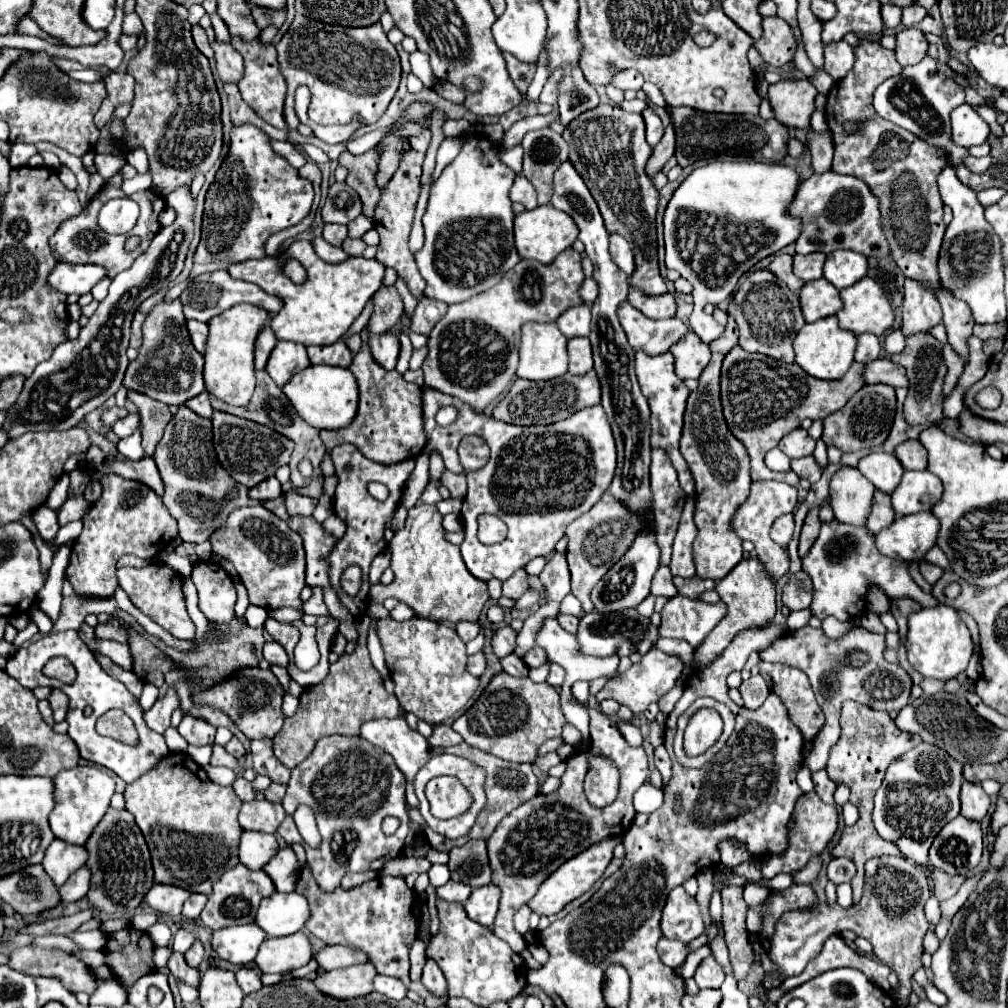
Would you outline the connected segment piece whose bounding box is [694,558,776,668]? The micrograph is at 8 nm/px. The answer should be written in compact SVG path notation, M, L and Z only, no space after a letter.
M744 558L730 574L726 574L724 580L718 580L716 592L720 594L722 602L726 602L728 612L718 622L718 626L712 630L712 634L706 638L706 642L694 652L694 666L698 666L698 668L702 668L706 662L714 660L732 642L732 638L740 630L768 624L776 614L774 582L770 582L770 578L766 578L766 572L762 570L762 564L756 558Z

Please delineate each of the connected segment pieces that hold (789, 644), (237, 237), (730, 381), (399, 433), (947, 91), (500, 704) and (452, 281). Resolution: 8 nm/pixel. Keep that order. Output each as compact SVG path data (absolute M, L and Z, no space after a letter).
M804 626L800 630L788 630L784 636L780 636L772 646L768 646L766 650L760 652L760 660L764 662L780 662L792 668L802 670L812 684L812 690L816 694L816 702L820 704L820 708L824 710L826 722L822 726L822 730L818 732L816 740L814 740L814 750L810 752L810 756L806 756L806 766L810 772L822 770L828 762L828 752L830 746L834 746L834 742L840 738L840 708L844 700L856 700L862 702L874 710L886 710L888 714L898 714L910 700L910 688L912 688L912 678L898 666L898 664L890 664L884 660L882 652L886 650L886 636L884 634L874 634L868 632L864 628L852 628L848 634L844 634L842 638L828 638L822 628L810 628Z
M252 124L234 126L230 150L208 188L202 216L202 238L194 262L244 262L264 258L266 240L282 228L298 224L312 206L314 190L298 170L272 150L270 138Z
M738 346L732 348L722 364L720 374L720 402L730 432L744 444L750 456L752 480L780 480L788 484L799 484L800 478L792 471L774 472L764 464L768 450L798 428L806 418L826 418L840 410L866 382L864 364L854 362L840 380L818 380L810 378L796 364L786 364L764 354L742 352Z
M366 328L362 330L362 340L364 346L362 350L354 356L350 370L358 380L358 390L360 390L360 404L354 420L338 430L320 430L320 438L326 446L324 460L320 464L324 476L334 474L334 462L330 458L330 452L338 444L354 444L360 452L366 454L366 458L372 458L380 464L396 464L408 458L416 458L424 452L426 446L426 430L424 430L424 418L422 418L422 388L406 382L396 370L386 372L380 370L380 366L370 358L370 352L366 350L366 340L370 334Z
M926 54L922 62L914 66L904 66L902 72L894 78L884 80L874 94L874 108L876 114L880 114L884 120L890 120L904 130L912 132L920 140L928 142L930 146L938 148L952 166L962 166L964 160L970 156L970 152L962 146L958 146L952 140L952 128L950 128L950 112L964 104L964 90L954 80L948 80L944 74L938 72L936 60Z
M500 672L492 678L480 698L468 708L452 728L466 744L480 748L510 762L534 762L538 748L554 736L562 734L566 718L560 710L558 690L550 684L534 684L530 678L514 678Z
M556 110L546 116L526 116L506 130L502 140L472 134L462 144L460 154L430 186L428 208L422 218L426 240L424 248L416 254L418 270L426 280L426 298L446 304L464 302L498 284L502 276L520 262L512 234L512 202L508 198L516 174L500 158L506 150L520 146L526 132L552 126L556 116Z

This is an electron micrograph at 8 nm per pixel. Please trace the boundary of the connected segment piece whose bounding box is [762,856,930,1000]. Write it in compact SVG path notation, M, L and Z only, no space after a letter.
M892 856L868 860L864 896L858 904L854 904L852 908L840 908L838 904L834 906L818 904L818 908L808 912L806 910L786 912L778 920L776 934L772 936L772 950L770 950L770 960L776 966L778 976L766 974L762 986L768 992L778 988L788 976L800 974L806 968L806 964L818 956L828 936L848 928L858 936L866 938L874 946L874 956L896 972L898 976L896 998L898 1000L908 998L912 993L912 974L922 968L922 962L920 962L922 938L928 930L928 922L924 918L924 904L928 898L930 898L930 888L922 866L914 864L912 860L892 858Z

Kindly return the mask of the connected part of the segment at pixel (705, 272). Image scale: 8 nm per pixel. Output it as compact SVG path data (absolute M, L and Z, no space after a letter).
M718 156L712 162L696 168L672 194L664 212L664 240L666 240L666 268L678 270L682 278L692 284L693 312L689 318L692 332L710 344L716 340L724 326L720 326L712 315L704 312L708 302L722 302L732 296L738 278L748 272L762 258L778 252L780 248L794 242L800 234L798 218L788 216L786 208L794 200L798 188L798 174L782 164L765 163L740 156Z

